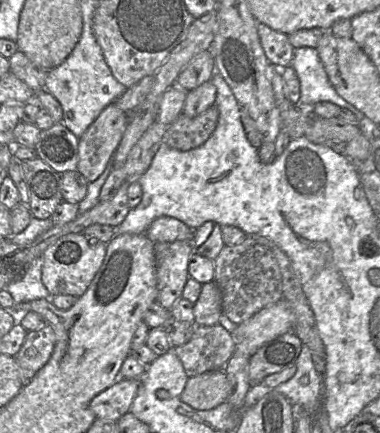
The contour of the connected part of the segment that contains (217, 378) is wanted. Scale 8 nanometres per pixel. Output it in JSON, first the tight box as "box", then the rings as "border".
{"box":[180,370,230,410],"border":[[[217,370],[188,378],[180,398],[195,410],[210,410],[226,402],[230,393],[226,373]]]}

